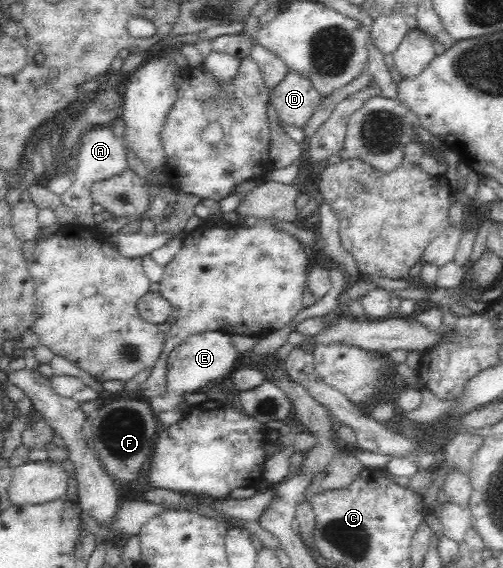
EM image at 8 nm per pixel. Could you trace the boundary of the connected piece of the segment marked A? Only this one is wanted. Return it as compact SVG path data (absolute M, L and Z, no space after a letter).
M110 125L84 131L79 143L80 147L75 152L75 170L72 173L72 184L59 196L61 203L74 211L75 226L96 228L97 224L93 220L94 201L90 194L91 184L94 181L106 180L129 171L127 151L124 148L123 140L113 134Z

